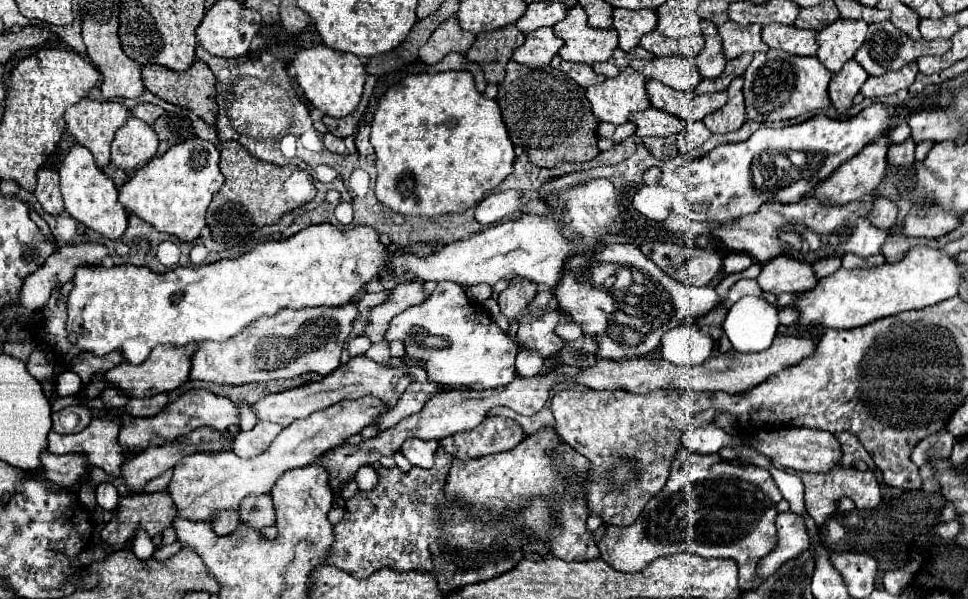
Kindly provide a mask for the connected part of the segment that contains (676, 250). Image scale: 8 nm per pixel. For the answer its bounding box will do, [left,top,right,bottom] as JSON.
[640,242,722,286]

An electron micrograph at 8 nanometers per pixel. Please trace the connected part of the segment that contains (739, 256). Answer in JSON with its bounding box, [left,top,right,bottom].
[724,252,752,274]

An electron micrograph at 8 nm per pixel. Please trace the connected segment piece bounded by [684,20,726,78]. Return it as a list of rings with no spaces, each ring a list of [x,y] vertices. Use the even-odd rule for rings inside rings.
[[[700,20],[696,24],[694,32],[690,36],[684,36],[684,38],[692,40],[694,36],[702,36],[702,47],[704,46],[702,52],[696,56],[702,78],[718,78],[724,70],[724,64],[726,64],[726,58],[722,52],[722,38],[718,34],[718,28],[710,20],[702,20],[701,29]],[[704,40],[706,40],[706,44],[704,44]]]

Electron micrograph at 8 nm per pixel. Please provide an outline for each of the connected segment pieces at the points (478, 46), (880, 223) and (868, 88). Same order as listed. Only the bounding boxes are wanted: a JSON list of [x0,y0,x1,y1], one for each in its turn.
[[466,24,524,84],[870,198,898,230],[862,64,918,98]]

